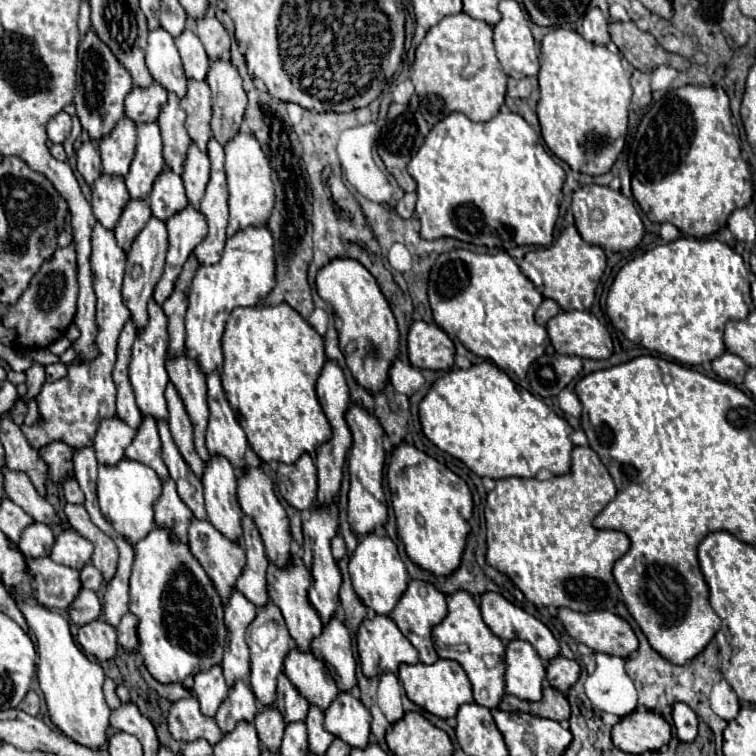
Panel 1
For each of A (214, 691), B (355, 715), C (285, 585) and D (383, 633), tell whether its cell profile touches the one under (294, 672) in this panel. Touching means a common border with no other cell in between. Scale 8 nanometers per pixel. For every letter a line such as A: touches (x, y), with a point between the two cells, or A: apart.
A: apart
B: touches (332, 702)
C: touches (301, 650)
D: apart

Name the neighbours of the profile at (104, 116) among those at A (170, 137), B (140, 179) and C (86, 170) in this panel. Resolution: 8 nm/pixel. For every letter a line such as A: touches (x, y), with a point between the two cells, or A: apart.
A: apart
B: apart
C: touches (92, 141)

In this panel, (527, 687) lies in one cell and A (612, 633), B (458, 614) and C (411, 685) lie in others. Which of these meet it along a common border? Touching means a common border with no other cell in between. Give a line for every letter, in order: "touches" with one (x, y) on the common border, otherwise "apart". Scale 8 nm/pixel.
A: apart
B: touches (504, 667)
C: apart

